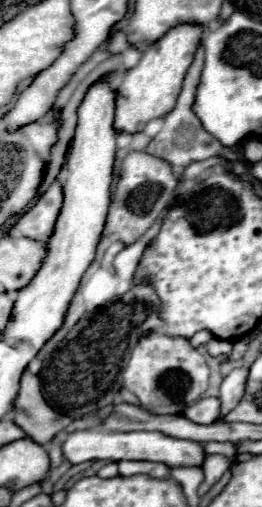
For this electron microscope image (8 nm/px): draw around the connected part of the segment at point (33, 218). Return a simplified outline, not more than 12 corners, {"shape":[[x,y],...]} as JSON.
{"shape":[[54,179],[36,205],[18,219],[16,229],[44,243],[52,235],[62,187]]}

